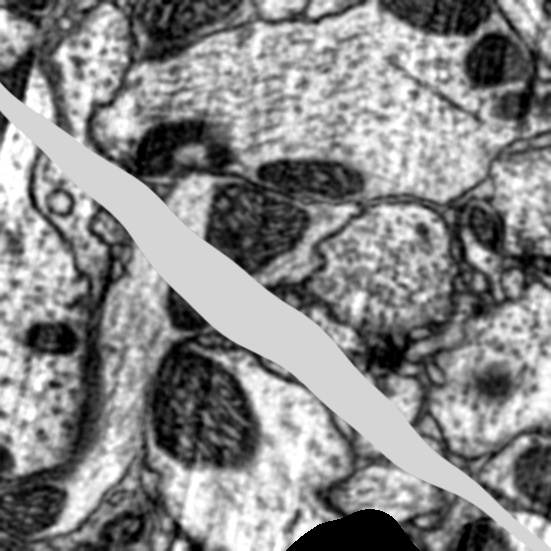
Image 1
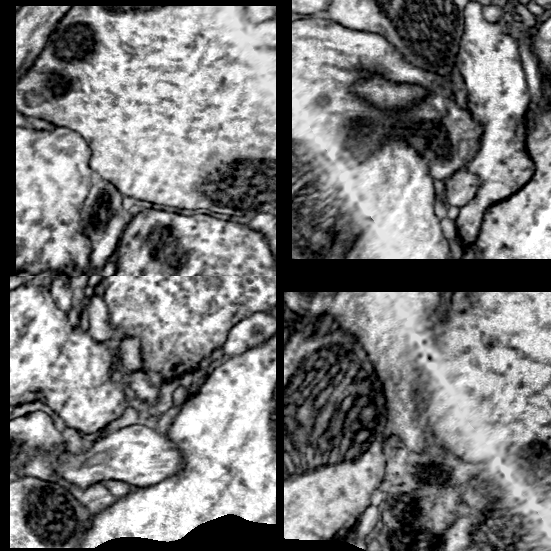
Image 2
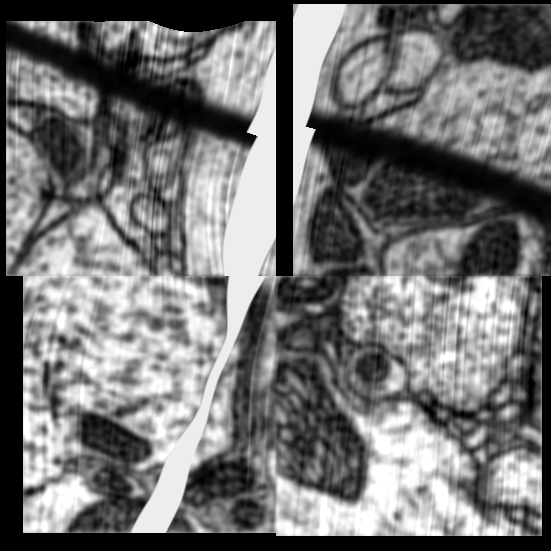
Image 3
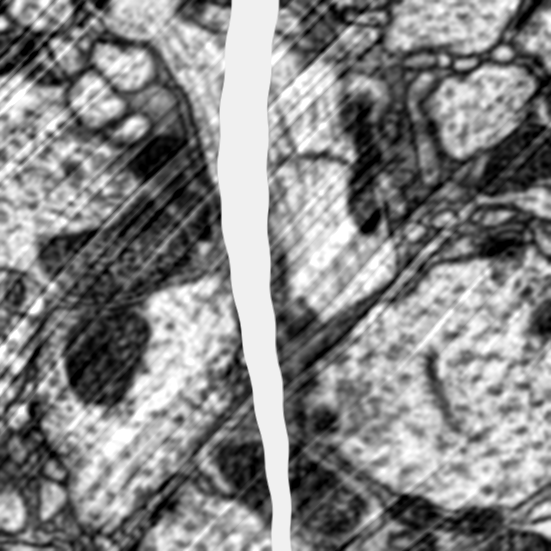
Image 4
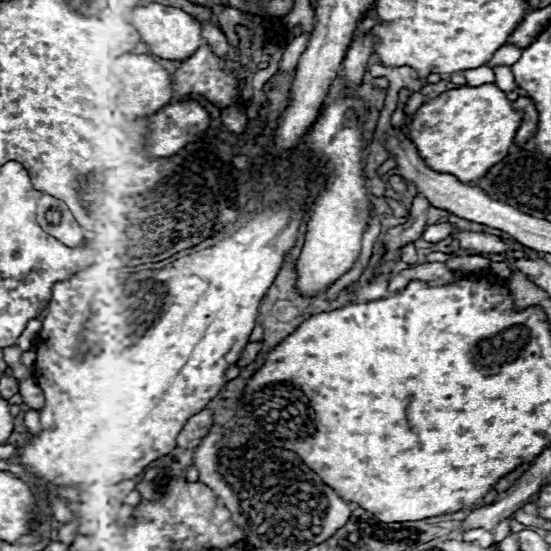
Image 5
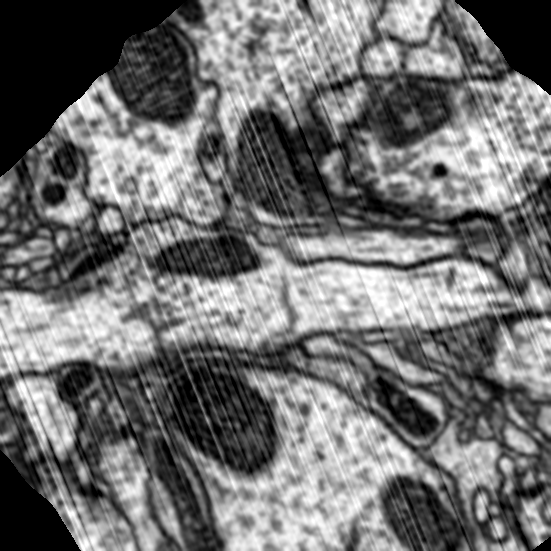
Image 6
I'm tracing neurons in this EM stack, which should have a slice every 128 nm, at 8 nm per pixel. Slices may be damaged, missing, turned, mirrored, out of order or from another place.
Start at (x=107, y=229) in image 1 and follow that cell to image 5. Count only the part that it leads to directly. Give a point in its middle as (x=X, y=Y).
(x=436, y=233)

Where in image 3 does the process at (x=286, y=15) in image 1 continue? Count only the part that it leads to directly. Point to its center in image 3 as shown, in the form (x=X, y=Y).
(x=365, y=71)

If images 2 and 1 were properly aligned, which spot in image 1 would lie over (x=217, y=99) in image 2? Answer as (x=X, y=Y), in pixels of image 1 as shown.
(x=367, y=97)

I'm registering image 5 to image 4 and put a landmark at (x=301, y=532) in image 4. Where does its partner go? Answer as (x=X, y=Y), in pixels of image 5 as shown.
(x=263, y=522)

